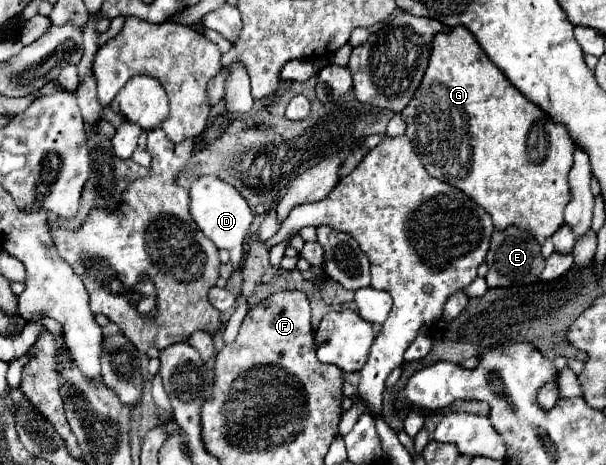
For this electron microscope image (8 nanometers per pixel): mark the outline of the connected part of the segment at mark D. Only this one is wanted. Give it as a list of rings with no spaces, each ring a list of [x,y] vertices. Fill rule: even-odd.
[[[203,176],[191,186],[191,216],[197,222],[199,230],[217,246],[231,252],[231,262],[239,264],[243,254],[243,238],[249,232],[253,222],[253,212],[247,200],[227,182],[219,180],[217,176]]]

